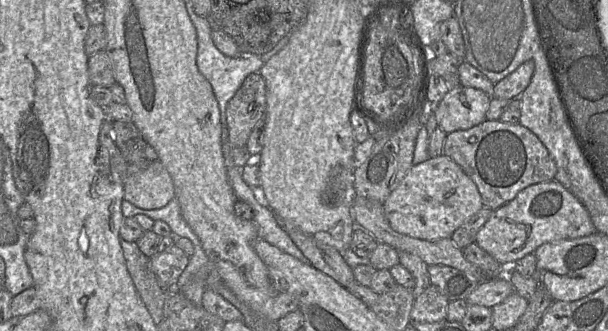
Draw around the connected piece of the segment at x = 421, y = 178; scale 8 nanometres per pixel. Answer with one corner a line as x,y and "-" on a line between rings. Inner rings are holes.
445,155
412,165
399,186
383,203
393,230
413,238
434,241
452,234
484,207
475,183

